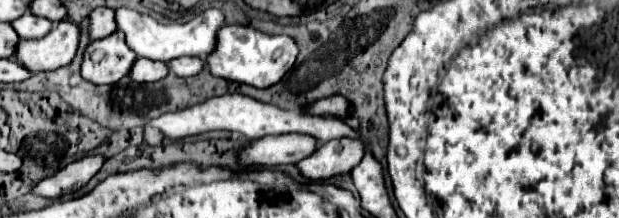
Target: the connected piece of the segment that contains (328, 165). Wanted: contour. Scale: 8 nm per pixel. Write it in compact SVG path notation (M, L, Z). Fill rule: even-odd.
M339 138L327 144L317 146L313 154L299 160L295 166L307 180L327 180L335 174L349 172L363 154L363 146L359 140Z

